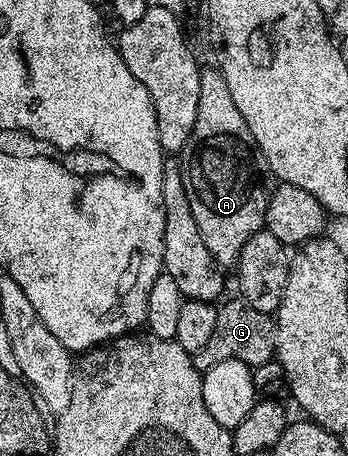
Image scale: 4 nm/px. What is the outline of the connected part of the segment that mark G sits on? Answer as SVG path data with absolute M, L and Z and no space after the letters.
M235 297L229 303L221 302L216 307L214 334L202 349L192 355L192 363L196 370L203 373L209 371L218 361L237 359L255 369L274 359L276 354L276 325L272 315L254 309L243 298Z

